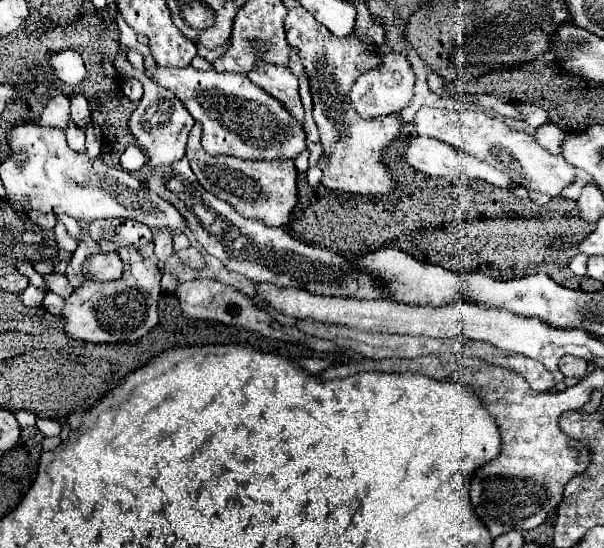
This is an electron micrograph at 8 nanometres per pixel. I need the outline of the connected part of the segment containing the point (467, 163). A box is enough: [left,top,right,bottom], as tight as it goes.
[402,137,514,189]

